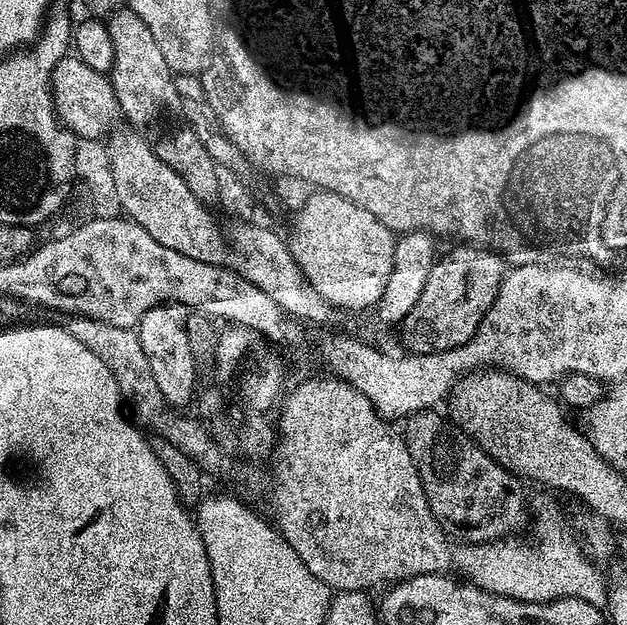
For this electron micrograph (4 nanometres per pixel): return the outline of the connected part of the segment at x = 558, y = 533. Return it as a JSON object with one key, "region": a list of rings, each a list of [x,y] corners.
{"region":[[[549,518],[537,526],[537,535],[524,546],[521,540],[483,542],[468,547],[469,563],[465,570],[468,581],[488,594],[502,594],[520,602],[553,602],[556,598],[574,598],[598,608],[607,602],[607,582],[601,579],[596,565],[585,553],[567,527],[557,518]]]}

